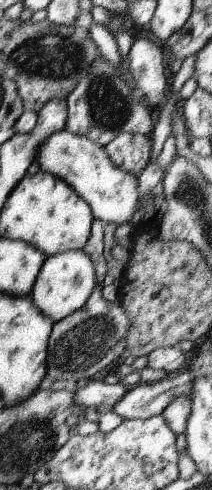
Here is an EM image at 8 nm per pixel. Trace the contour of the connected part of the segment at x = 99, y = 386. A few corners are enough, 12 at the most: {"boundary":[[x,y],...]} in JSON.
{"boundary":[[89,381],[73,395],[73,403],[89,409],[115,407],[127,393],[123,383]]}

